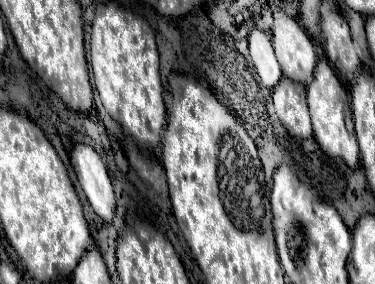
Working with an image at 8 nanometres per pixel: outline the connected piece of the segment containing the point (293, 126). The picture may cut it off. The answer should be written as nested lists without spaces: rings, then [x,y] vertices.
[[[288,78],[272,90],[274,110],[292,138],[312,138],[312,122],[306,104],[306,88]]]

